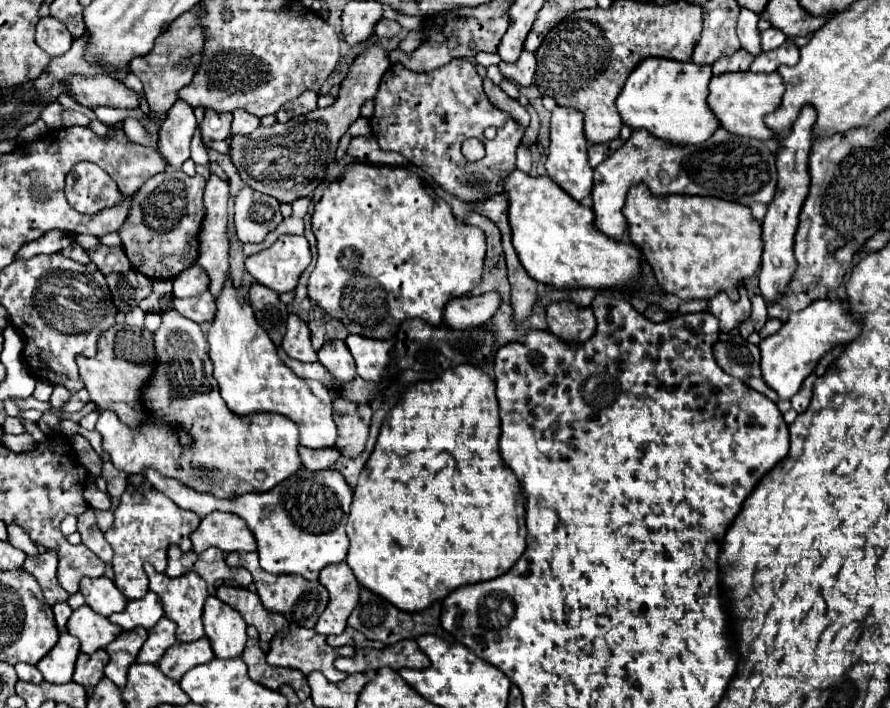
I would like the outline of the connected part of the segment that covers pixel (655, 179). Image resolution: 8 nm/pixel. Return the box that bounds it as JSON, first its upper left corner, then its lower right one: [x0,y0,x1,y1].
[591,127,777,239]

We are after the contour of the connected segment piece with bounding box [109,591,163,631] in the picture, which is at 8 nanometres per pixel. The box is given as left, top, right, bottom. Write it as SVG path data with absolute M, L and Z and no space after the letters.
M149 591L145 597L129 601L127 607L121 613L113 613L109 617L109 621L129 631L129 629L135 629L135 627L151 629L161 617L163 617L161 599L157 597L157 593Z

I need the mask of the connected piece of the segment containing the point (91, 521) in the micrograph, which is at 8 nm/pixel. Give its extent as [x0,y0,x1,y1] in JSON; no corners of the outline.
[77,507,113,563]

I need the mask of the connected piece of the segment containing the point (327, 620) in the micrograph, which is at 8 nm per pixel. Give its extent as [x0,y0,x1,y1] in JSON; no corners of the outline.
[315,561,359,635]

